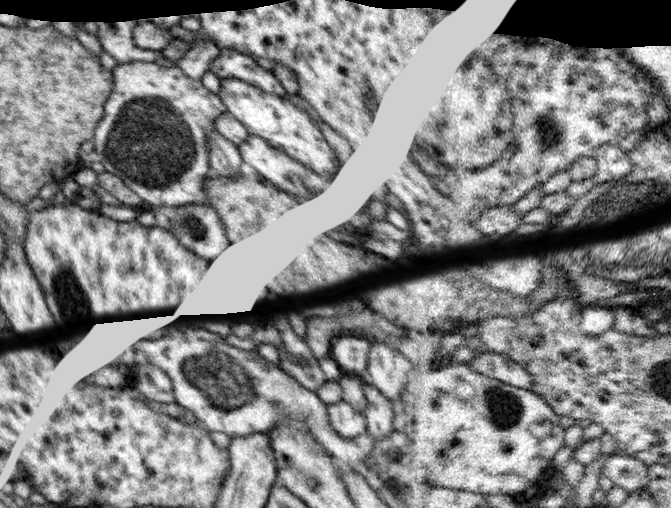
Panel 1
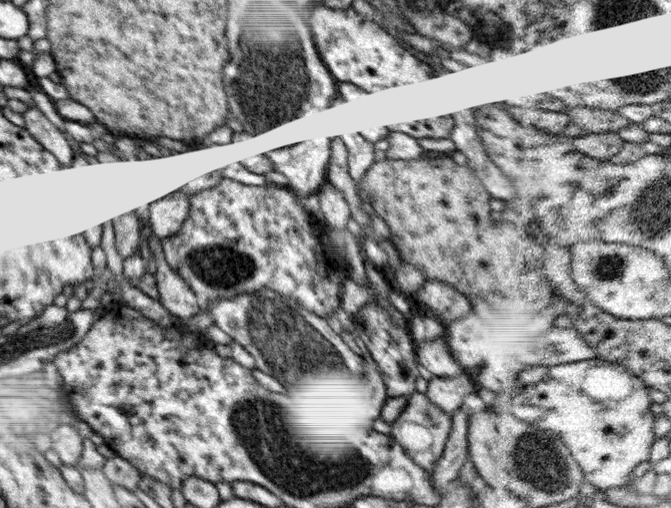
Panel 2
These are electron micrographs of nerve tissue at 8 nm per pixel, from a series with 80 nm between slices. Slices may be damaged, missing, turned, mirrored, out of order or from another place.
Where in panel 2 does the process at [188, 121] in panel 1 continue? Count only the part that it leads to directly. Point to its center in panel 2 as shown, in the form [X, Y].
[281, 90]

